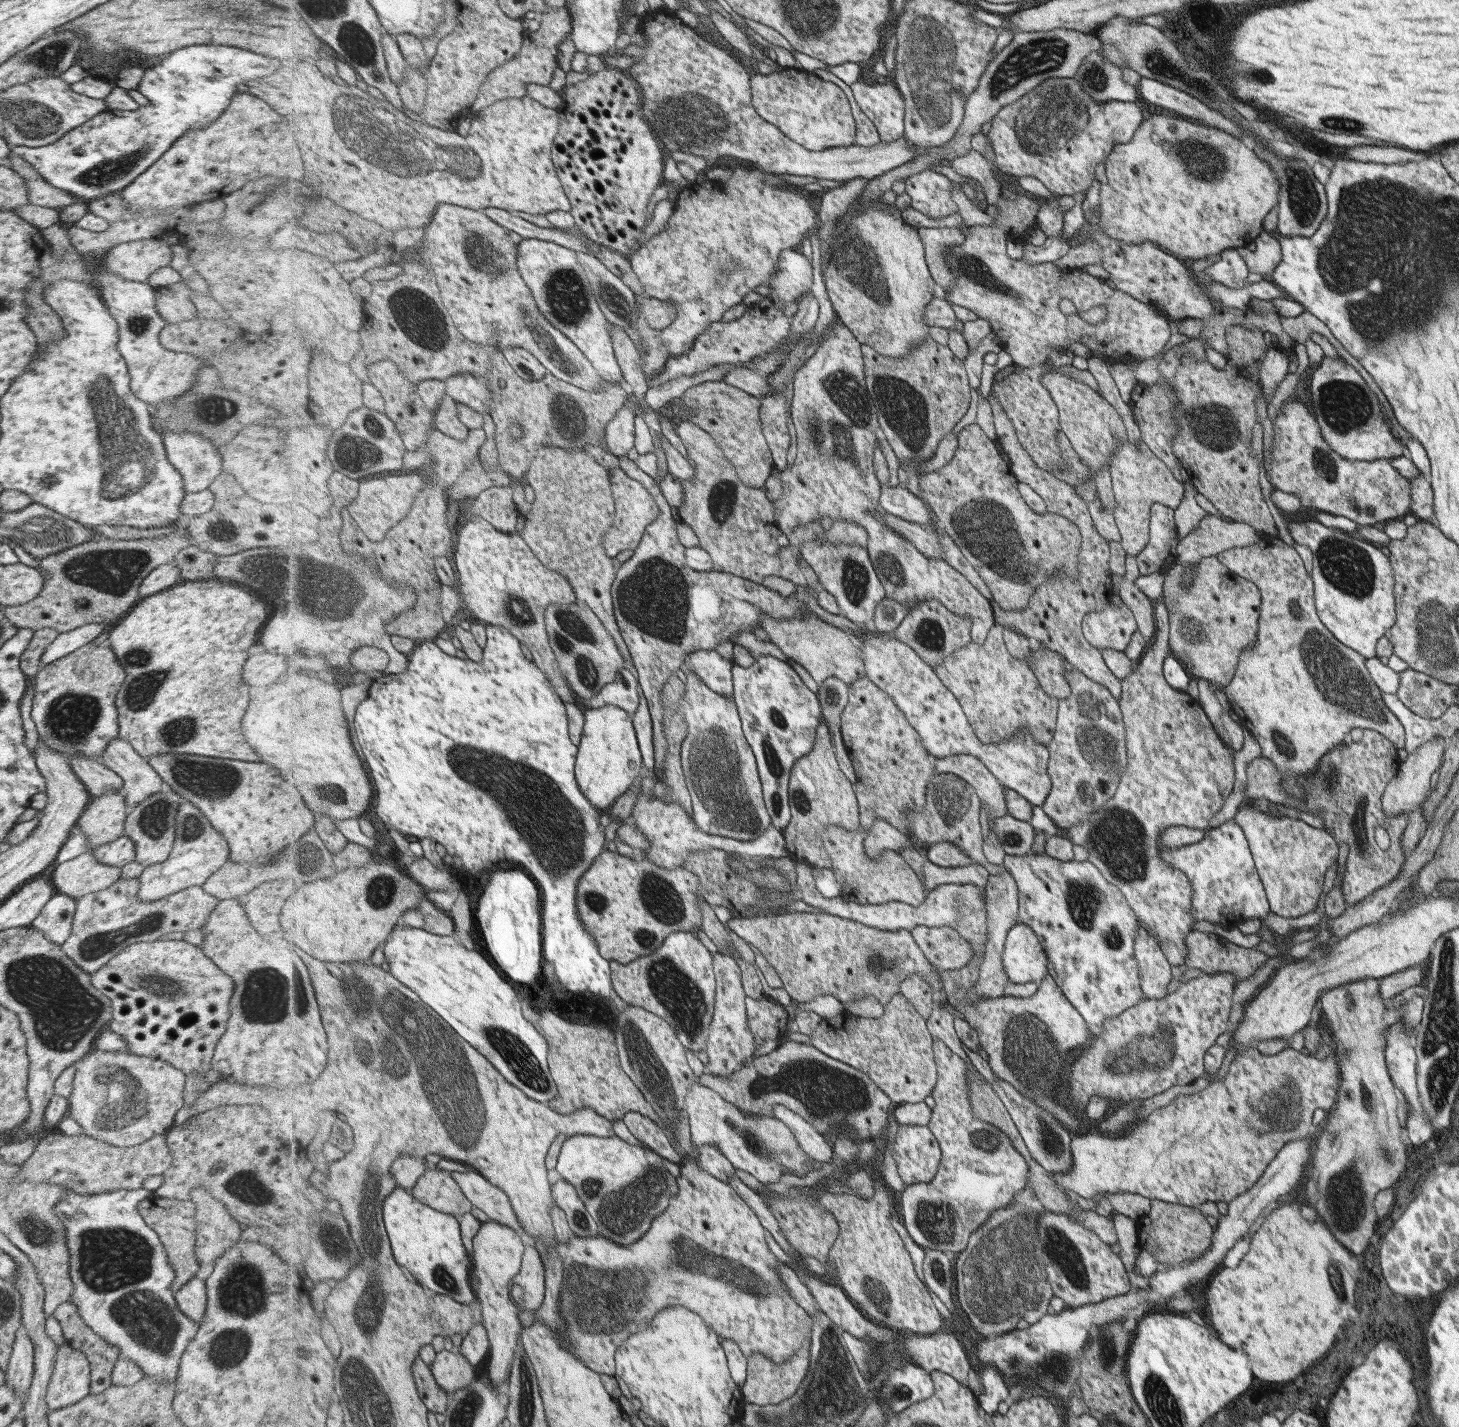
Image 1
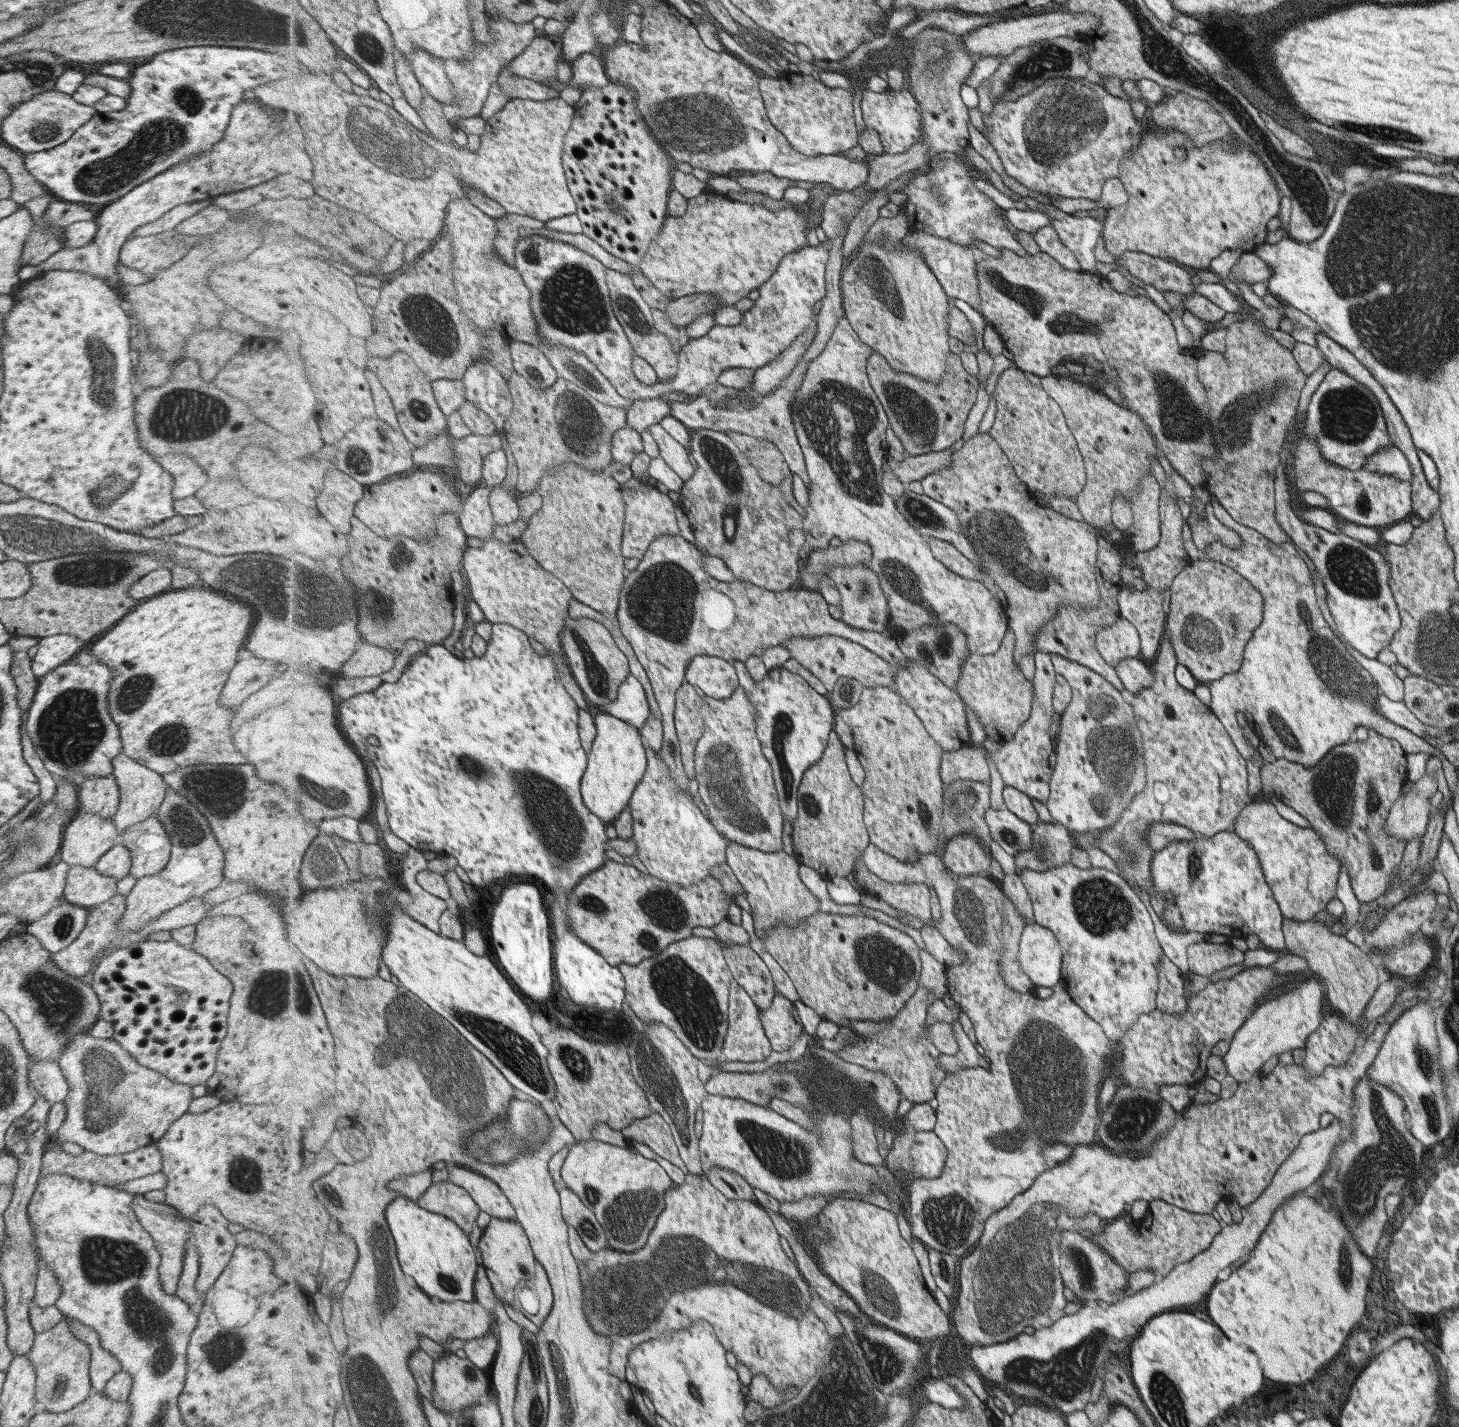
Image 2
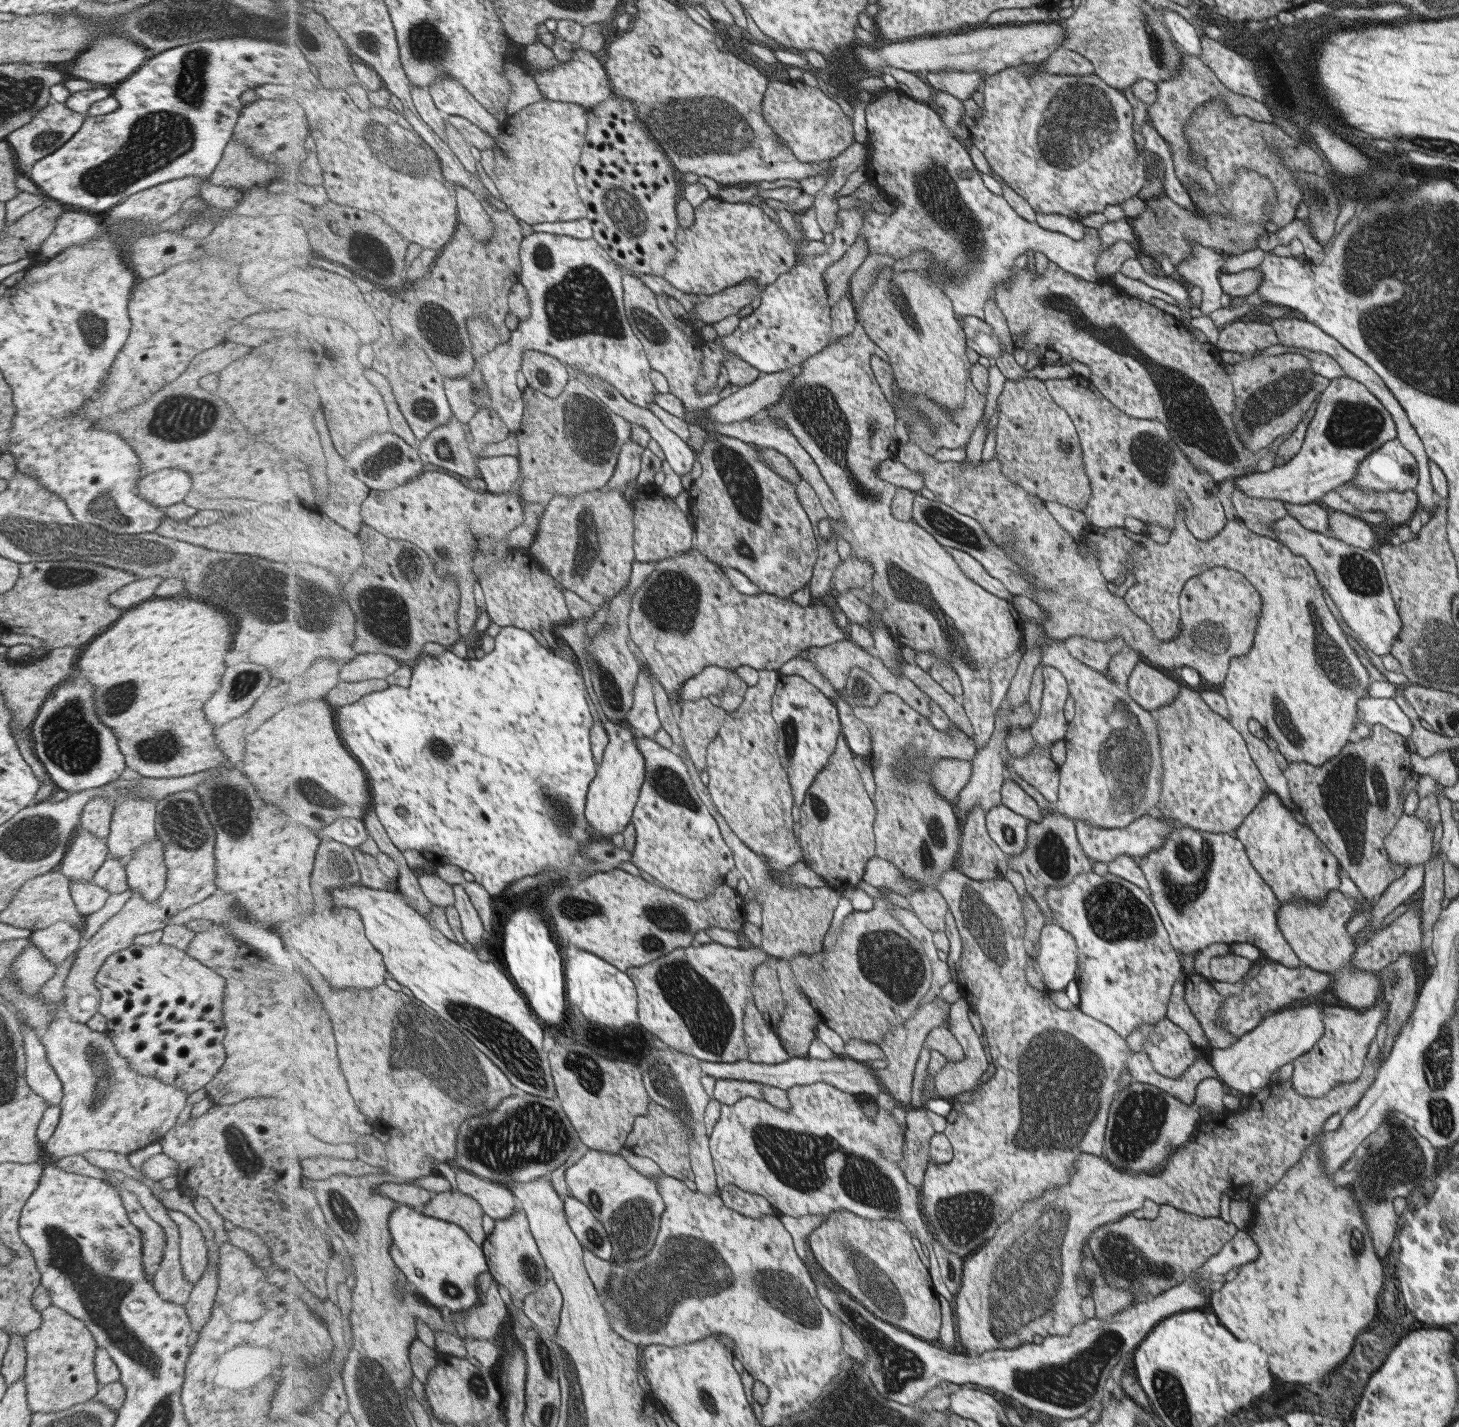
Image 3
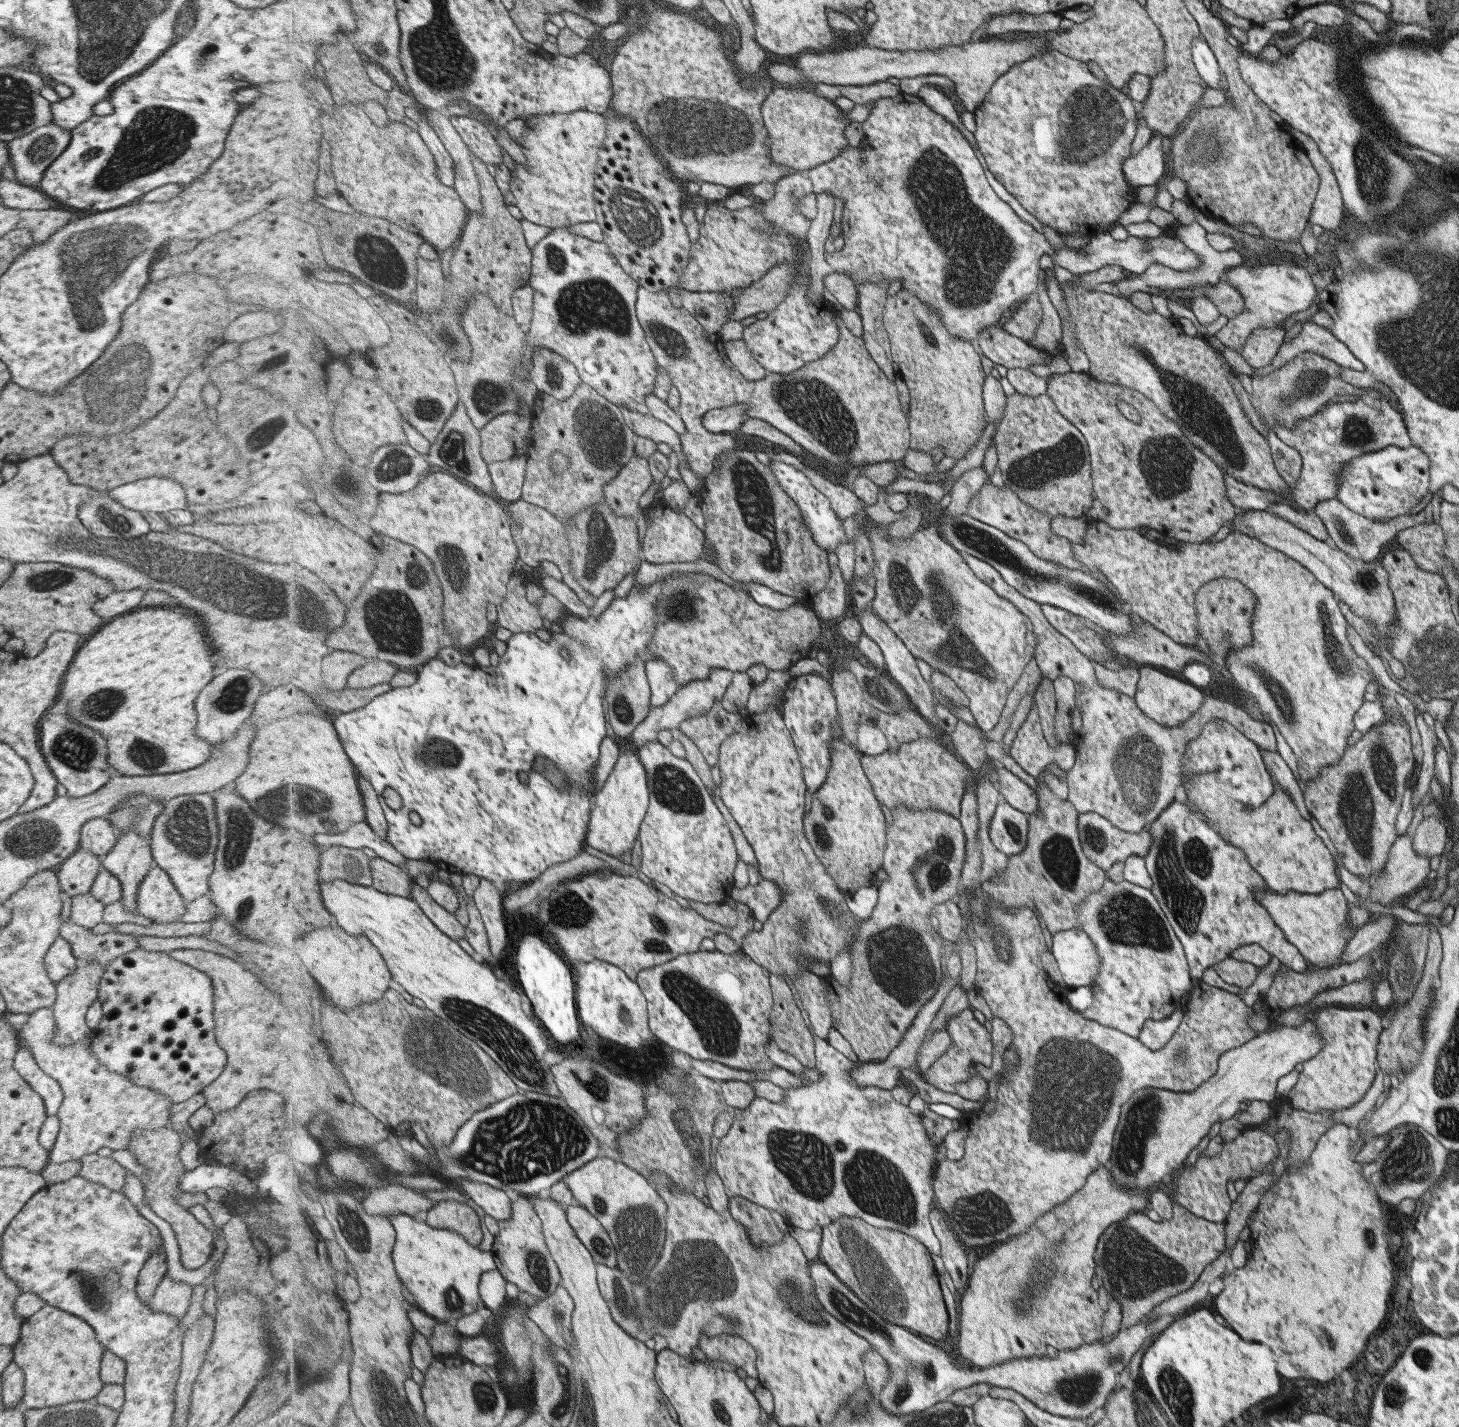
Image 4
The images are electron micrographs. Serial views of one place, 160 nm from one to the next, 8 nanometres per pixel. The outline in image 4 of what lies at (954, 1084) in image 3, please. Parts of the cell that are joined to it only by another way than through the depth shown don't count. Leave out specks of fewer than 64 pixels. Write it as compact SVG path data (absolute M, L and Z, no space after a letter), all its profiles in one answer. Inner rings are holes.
M966 1008L949 1019L945 1028L951 1033L951 1046L930 1070L925 1072L925 1080L939 1090L957 1094L967 1107L986 1094L986 1082L973 1069L973 1064L991 1066L993 1052L993 1044L989 1038L990 1030L979 1024L971 1012L972 1008Z

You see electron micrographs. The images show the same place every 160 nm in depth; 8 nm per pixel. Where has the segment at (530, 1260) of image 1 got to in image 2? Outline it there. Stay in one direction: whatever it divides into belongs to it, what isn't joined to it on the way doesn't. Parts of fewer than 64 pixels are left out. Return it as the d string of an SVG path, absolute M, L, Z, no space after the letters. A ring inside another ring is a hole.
M538 1263L535 1265L534 1276L521 1284L523 1287L533 1291L539 1299L539 1310L535 1315L529 1315L528 1318L539 1328L545 1322L545 1319L551 1314L554 1307L554 1290L550 1283L550 1278L545 1268Z

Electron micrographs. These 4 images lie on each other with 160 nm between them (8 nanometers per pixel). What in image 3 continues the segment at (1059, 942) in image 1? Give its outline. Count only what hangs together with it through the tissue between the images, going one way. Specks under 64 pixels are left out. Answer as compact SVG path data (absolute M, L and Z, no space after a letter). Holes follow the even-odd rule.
M1079 873L1068 884L1046 888L1046 904L1051 911L1051 924L1066 929L1078 948L1077 1009L1095 1020L1103 1020L1103 1024L1110 1025L1123 1038L1140 1024L1153 1025L1166 1016L1171 987L1175 982L1183 981L1184 976L1154 903L1141 889L1110 873Z

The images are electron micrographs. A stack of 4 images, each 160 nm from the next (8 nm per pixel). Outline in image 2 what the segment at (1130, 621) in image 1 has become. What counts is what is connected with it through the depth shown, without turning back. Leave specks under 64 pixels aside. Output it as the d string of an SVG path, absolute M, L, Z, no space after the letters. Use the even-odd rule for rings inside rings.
M1120 616L1113 624L1103 626L1096 632L1095 644L1102 659L1112 667L1124 658L1135 658L1140 653L1137 629Z

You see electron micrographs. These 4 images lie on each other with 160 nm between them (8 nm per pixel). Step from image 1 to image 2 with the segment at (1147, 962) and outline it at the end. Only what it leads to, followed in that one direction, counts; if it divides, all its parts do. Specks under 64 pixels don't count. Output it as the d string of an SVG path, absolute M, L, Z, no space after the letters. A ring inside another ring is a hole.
M1165 956L1160 959L1156 969L1158 970L1157 993L1155 993L1157 1010L1167 1014L1181 1014L1187 1008L1183 973Z

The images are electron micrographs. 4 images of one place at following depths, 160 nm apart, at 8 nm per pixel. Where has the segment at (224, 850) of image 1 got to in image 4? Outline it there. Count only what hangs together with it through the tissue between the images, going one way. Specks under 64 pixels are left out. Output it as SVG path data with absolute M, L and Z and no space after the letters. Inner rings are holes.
M208 794L177 796L163 801L163 810L153 821L150 832L152 861L167 874L184 902L205 895L218 841L214 800ZM77 959L75 970L55 984L55 1001L51 1006L55 1025L52 1036L54 1044L68 1046L82 1042L89 1036L90 1030L85 1024L84 1016L90 1002L97 1000L98 982L103 971L104 968L97 965L94 960Z

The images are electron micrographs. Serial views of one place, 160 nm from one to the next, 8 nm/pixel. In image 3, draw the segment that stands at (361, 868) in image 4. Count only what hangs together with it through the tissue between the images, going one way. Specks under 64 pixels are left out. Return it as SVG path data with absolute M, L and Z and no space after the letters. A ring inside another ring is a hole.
M323 839L312 875L313 896L318 909L327 908L333 902L331 890L357 885L362 874L355 860L354 848L333 839Z

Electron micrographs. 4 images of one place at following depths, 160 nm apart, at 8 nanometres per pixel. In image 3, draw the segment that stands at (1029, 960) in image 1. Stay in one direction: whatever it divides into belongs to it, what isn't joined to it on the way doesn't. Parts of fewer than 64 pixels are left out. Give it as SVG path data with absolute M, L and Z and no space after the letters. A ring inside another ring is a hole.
M1044 924L1039 933L1039 951L1031 960L1041 973L1044 986L1063 991L1068 982L1077 978L1078 948L1075 939L1059 925Z

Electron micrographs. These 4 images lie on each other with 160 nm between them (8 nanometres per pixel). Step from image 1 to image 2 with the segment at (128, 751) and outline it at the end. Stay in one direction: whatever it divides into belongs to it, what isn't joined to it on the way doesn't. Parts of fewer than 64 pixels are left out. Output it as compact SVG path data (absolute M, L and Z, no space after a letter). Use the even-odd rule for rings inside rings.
M121 752L115 759L111 760L111 764L111 777L115 778L117 789L119 789L118 807L111 819L114 827L121 834L131 824L143 822L156 812L157 807L165 797L165 782L160 774L147 769L141 764L137 764L137 762Z

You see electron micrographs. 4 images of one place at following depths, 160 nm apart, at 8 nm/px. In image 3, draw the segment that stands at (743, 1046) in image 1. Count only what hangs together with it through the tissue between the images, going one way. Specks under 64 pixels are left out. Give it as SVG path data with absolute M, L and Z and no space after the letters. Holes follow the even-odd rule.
M754 1000L746 1006L744 1018L745 1040L749 1045L749 1059L761 1064L781 1064L790 1059L776 1030L768 1024Z

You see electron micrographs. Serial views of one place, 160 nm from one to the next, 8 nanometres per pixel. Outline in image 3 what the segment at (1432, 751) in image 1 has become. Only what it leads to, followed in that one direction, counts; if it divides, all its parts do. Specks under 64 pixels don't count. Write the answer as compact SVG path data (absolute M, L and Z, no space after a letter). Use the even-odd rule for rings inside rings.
M1405 813L1397 819L1382 843L1389 861L1404 869L1413 865L1423 866L1423 862L1431 856L1431 848L1436 845L1431 826L1424 824L1414 814Z

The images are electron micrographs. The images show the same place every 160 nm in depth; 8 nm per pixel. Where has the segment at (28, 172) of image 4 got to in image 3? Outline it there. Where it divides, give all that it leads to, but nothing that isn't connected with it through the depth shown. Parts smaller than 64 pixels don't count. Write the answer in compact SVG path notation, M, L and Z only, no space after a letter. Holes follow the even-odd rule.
M50 100L39 112L35 113L35 116L32 116L27 124L10 132L4 140L15 156L14 162L18 172L27 174L35 161L55 152L55 149L59 148L79 130L86 116L87 112L79 114L69 110L64 103Z

